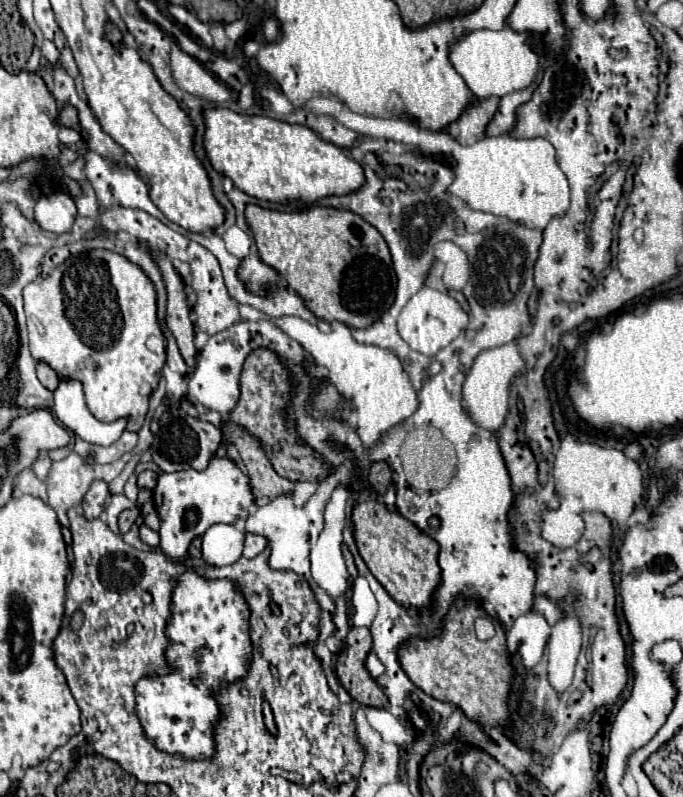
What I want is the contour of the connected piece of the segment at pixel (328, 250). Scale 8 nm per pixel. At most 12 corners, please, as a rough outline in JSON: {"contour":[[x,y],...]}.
{"contour":[[246,204],[260,260],[318,318],[366,328],[394,302],[382,234],[324,206]]}

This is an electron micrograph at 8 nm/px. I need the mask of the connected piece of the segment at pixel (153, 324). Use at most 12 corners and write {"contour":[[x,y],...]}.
{"contour":[[110,250],[24,288],[32,358],[138,432],[156,288]]}

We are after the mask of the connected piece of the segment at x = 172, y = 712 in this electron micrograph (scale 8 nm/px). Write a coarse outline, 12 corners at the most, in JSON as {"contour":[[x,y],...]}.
{"contour":[[188,570],[172,596],[166,676],[136,684],[148,738],[214,754],[212,694],[246,674],[248,608]]}

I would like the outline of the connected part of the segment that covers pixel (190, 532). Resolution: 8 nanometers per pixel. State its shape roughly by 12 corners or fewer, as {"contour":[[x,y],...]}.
{"contour":[[226,456],[158,474],[152,502],[172,560],[212,524],[246,520],[250,476]]}

